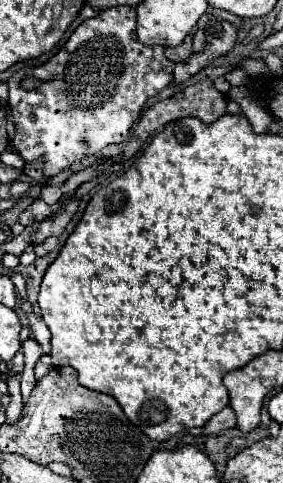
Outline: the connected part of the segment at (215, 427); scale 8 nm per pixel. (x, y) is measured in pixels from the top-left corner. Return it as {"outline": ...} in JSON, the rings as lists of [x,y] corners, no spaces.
{"outline":[[[225,407],[205,423],[203,435],[219,435],[231,427],[235,427],[235,413],[229,407]]]}

